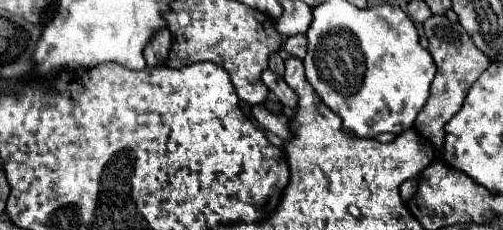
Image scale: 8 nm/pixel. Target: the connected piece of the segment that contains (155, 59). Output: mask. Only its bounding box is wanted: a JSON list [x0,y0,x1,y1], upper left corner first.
[146,30,172,66]

